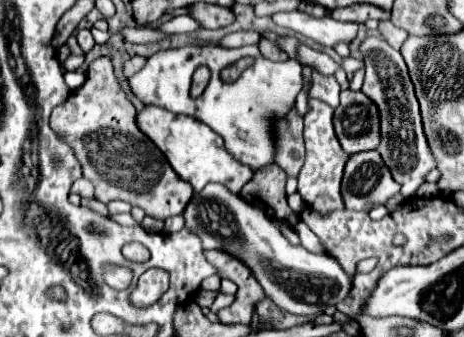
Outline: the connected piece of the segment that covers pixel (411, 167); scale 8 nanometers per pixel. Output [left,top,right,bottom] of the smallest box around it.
[361,37,437,199]

